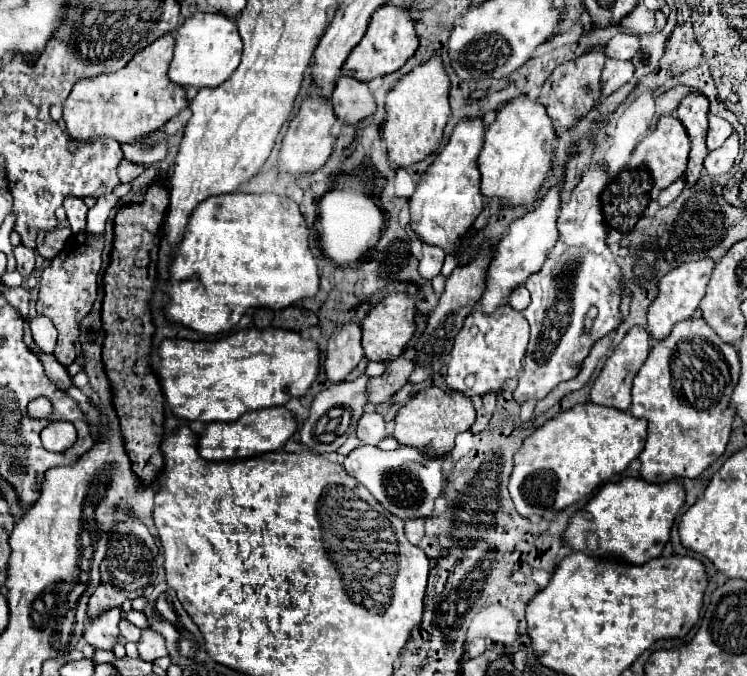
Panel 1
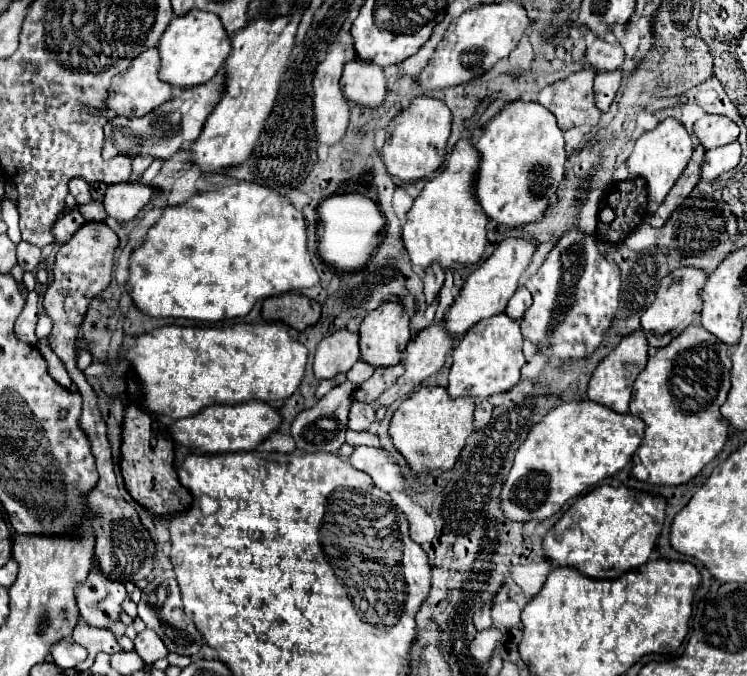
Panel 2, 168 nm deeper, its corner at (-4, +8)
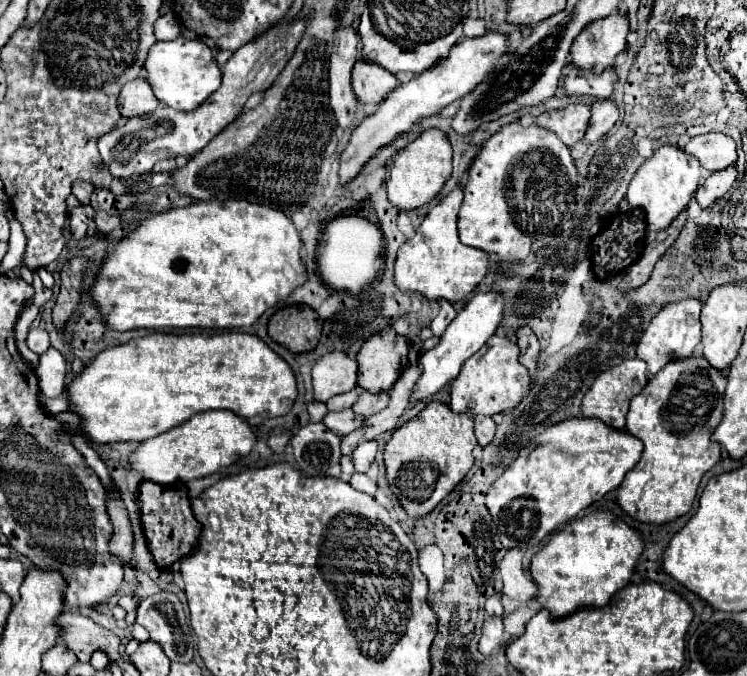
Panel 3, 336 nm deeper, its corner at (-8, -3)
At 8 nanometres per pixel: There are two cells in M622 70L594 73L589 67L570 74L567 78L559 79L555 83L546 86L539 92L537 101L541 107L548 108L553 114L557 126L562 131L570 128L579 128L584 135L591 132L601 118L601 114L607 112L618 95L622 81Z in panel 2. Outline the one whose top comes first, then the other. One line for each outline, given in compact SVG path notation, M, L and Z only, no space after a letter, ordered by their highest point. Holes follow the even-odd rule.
M585 66L581 71L574 72L567 78L559 79L559 81L543 88L539 92L536 102L541 104L541 107L548 108L548 112L553 114L560 130L579 128L584 135L587 135L601 118L601 114L598 113L594 104L593 82L595 76L596 73Z
M622 70L596 73L593 82L594 104L600 114L607 112L618 95L622 81Z

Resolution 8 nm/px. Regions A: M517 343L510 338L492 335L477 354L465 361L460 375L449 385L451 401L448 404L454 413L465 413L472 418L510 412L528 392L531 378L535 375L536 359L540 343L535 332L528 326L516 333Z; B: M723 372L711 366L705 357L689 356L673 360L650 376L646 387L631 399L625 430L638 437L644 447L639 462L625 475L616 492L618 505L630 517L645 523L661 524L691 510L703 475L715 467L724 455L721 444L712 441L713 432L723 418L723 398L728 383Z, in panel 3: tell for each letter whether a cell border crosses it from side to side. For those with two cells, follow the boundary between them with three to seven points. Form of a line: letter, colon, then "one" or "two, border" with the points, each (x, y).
A: two, border (517, 343), (519, 348), (518, 360), (530, 376)
B: one

